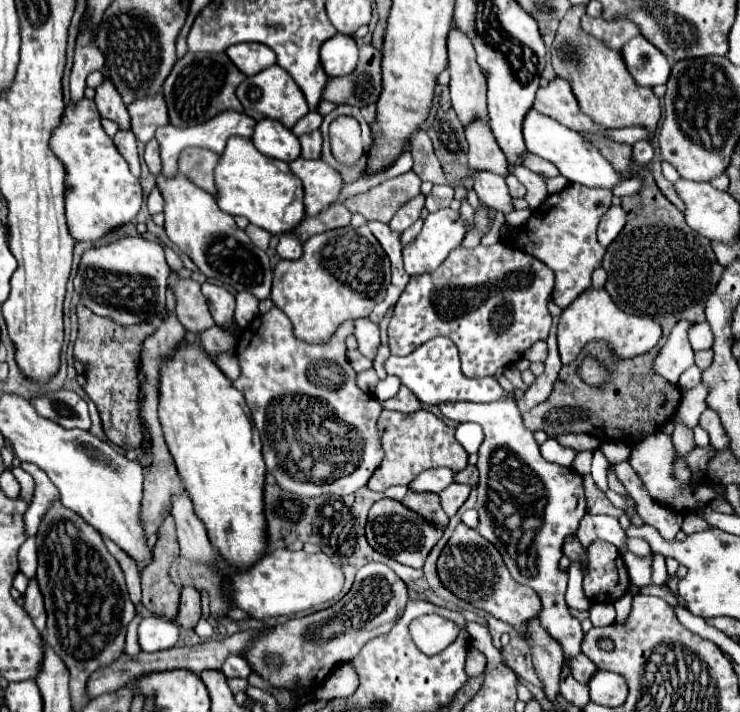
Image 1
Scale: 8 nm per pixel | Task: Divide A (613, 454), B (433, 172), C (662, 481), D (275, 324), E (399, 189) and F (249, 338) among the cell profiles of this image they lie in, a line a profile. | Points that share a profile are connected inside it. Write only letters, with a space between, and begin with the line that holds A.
A
B
C
D F
E

